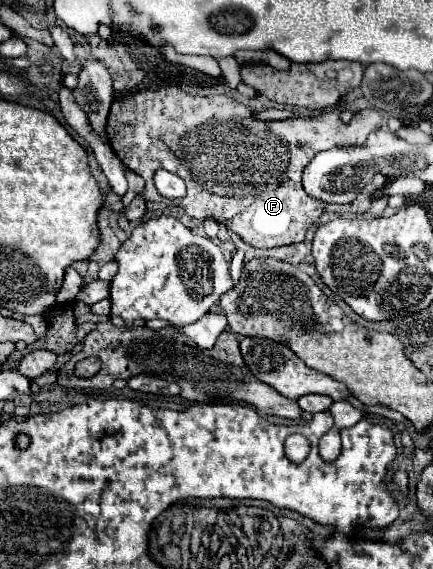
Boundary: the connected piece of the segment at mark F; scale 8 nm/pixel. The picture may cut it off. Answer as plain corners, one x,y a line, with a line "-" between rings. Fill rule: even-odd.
172,85
116,99
106,129
120,161
146,181
142,191
146,201
164,203
164,197
152,183
152,175
158,169
166,169
182,177
188,187
188,195
170,201
172,205
182,207
186,215
194,219
214,217
244,243
258,249
300,243
306,229
324,213
366,213
388,183
386,177
374,175
372,183
362,189
358,199
350,205
318,201
306,195
300,183
304,167
318,151
364,145
368,133
382,127
382,115
378,111
360,111
350,123
340,119
338,109
318,117
294,117
284,121
254,121
252,113
252,109
232,97
194,97

